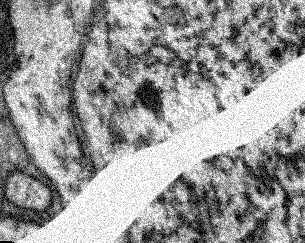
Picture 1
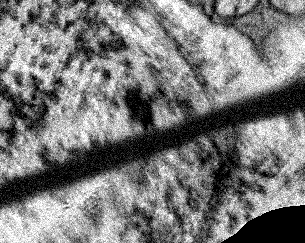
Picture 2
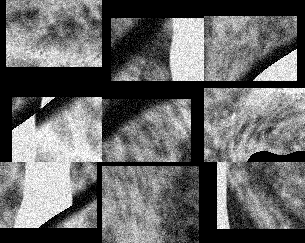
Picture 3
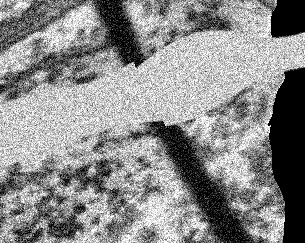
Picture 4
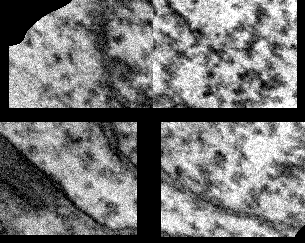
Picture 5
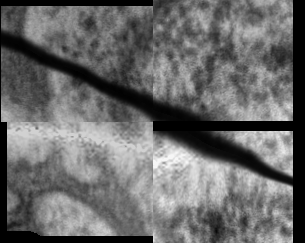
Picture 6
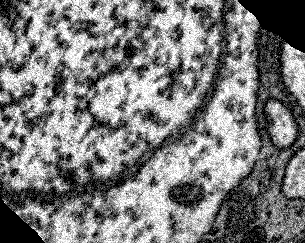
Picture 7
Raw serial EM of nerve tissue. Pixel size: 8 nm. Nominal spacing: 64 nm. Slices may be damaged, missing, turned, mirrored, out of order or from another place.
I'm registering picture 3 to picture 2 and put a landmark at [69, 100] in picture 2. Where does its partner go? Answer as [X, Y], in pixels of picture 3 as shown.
[37, 24]

